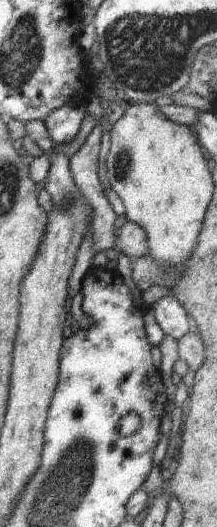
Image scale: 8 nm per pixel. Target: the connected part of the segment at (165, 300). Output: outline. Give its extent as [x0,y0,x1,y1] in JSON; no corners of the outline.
[151,295,193,340]

